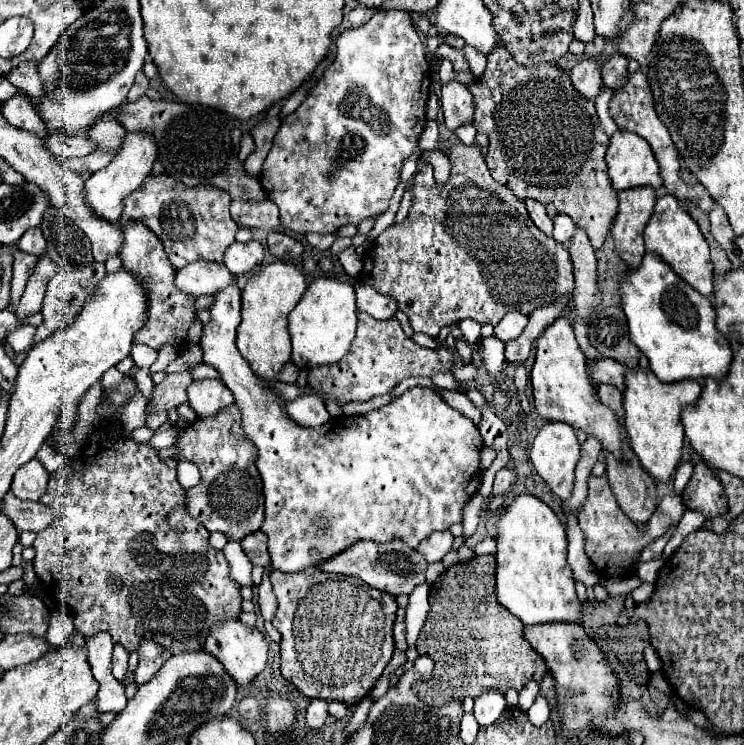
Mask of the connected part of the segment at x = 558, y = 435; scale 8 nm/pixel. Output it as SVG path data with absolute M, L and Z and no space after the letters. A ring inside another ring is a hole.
M551 421L545 427L541 427L541 431L537 433L537 437L533 441L533 449L531 449L529 457L531 457L531 463L533 463L535 471L549 485L549 489L565 501L571 495L573 479L575 479L573 471L575 471L575 465L581 457L581 445L575 437L573 427L567 425L567 423L557 423L557 421Z

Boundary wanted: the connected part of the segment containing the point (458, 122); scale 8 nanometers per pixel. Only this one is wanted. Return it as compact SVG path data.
M451 81L451 83L443 85L441 109L443 109L445 125L451 131L459 129L461 125L473 123L473 117L475 117L473 97L467 91L467 87L461 85L459 81Z

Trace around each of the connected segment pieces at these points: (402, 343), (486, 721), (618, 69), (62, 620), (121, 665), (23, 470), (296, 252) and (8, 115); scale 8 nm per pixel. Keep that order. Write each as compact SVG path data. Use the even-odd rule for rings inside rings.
M361 311L358 314L356 335L349 353L335 365L319 367L317 379L311 371L307 387L321 397L337 401L343 407L351 401L369 401L377 395L391 393L395 385L399 385L407 377L431 377L437 371L449 371L451 365L453 353L447 347L423 349L403 333L397 319L377 321Z
M485 691L483 695L479 695L475 699L475 707L473 707L473 715L477 719L477 723L481 727L489 727L493 725L501 713L507 709L507 699L503 693L497 691Z
M613 55L609 59L605 59L601 63L601 77L603 77L603 83L611 89L619 89L625 85L627 81L627 57L623 55Z
M51 613L51 619L49 619L49 631L47 631L47 641L55 647L59 647L59 639L69 639L71 635L75 633L75 627L73 627L73 619L71 615L67 613Z
M115 645L115 649L113 649L113 675L119 681L125 679L125 673L127 673L127 657L129 657L129 651L123 649L121 645Z
M31 459L23 467L19 467L19 471L15 473L11 491L19 499L39 501L39 497L45 493L47 479L49 479L49 473L45 471L45 467L37 459Z
M269 231L267 247L275 257L279 257L283 261L299 259L303 253L303 245L299 241L295 241L293 237L289 237L285 233L279 233L279 231Z
M19 91L11 99L3 101L1 113L3 113L3 117L11 125L21 127L21 129L27 129L27 131L31 131L35 135L43 135L43 123L41 123L39 115L31 107L31 101L27 99L27 95L23 91Z

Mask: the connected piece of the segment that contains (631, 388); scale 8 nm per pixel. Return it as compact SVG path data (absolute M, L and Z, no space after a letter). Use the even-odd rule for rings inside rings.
M633 369L627 373L627 389L623 393L625 407L625 429L629 433L631 447L641 461L641 467L657 481L669 481L675 473L683 453L683 425L681 411L697 403L701 385L697 381L683 383L661 383L651 371Z

